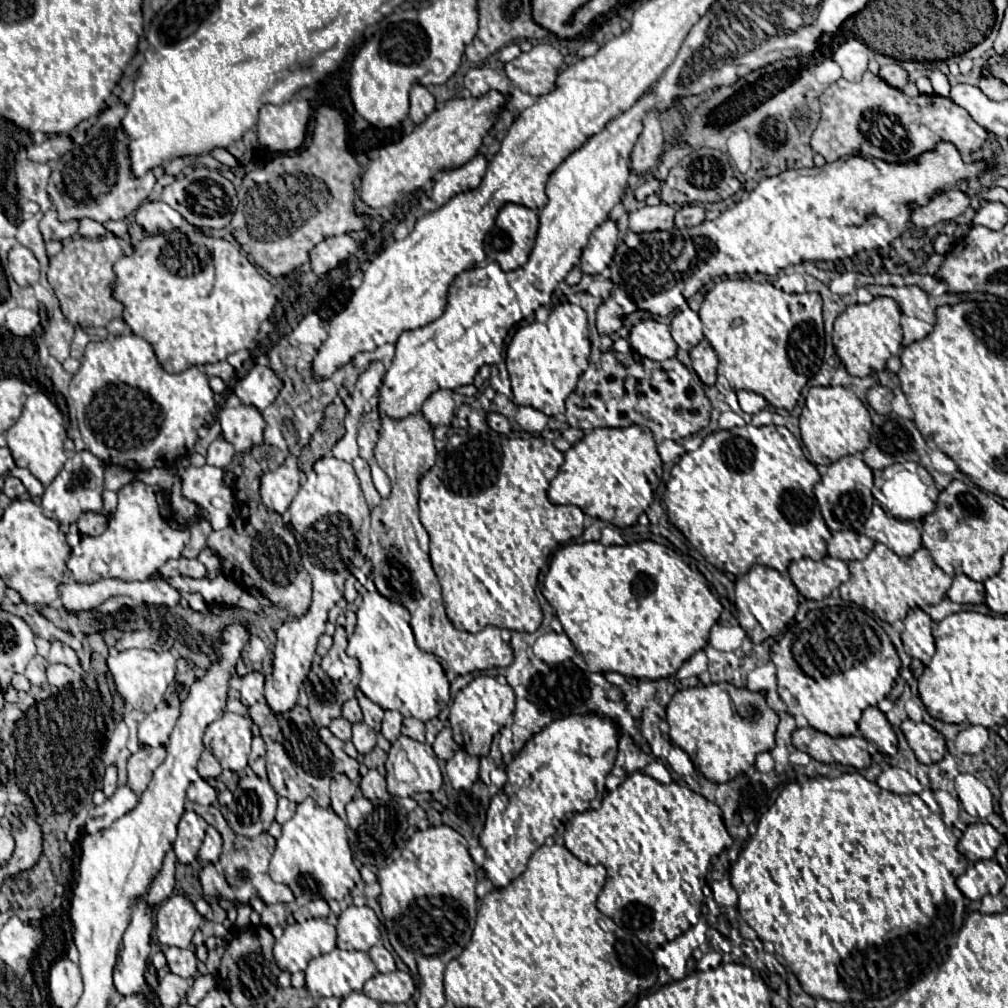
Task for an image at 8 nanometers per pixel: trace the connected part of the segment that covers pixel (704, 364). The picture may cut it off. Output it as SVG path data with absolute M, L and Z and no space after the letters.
M703 339L697 347L691 349L691 363L693 363L693 369L699 375L699 379L707 387L713 387L717 381L717 355L715 355L713 347L709 345L709 341Z

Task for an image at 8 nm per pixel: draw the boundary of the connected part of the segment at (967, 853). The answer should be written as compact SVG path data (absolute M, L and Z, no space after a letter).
M988 823L970 824L958 842L958 851L972 862L991 859L996 849L992 848L986 838L999 838L999 832Z

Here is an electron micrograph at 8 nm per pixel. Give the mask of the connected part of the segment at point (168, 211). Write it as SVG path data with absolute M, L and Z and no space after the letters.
M145 201L135 213L135 221L149 235L157 235L177 229L185 219L163 201Z

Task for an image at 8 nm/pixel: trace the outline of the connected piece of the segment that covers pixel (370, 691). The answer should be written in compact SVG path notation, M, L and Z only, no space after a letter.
M377 591L365 595L357 609L357 627L349 639L347 655L357 657L361 663L363 673L359 689L363 695L383 709L399 711L403 717L429 721L437 717L451 699L449 681L439 659L415 645L415 637L409 627L409 611L401 603L393 603Z

